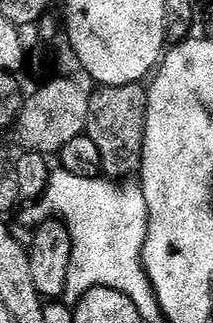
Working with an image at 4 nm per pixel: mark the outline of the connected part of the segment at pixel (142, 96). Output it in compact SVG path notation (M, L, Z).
M104 85L90 94L85 135L101 151L103 173L111 179L131 179L143 167L143 144L147 122L147 89L137 85Z

